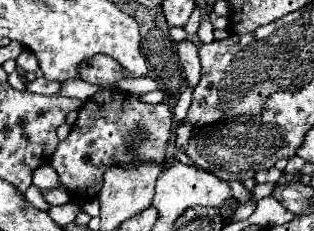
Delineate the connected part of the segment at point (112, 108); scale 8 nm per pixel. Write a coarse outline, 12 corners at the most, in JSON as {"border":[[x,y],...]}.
{"border":[[107,54],[79,66],[103,90],[50,164],[73,200],[107,168],[165,162],[175,114],[119,90]]}

